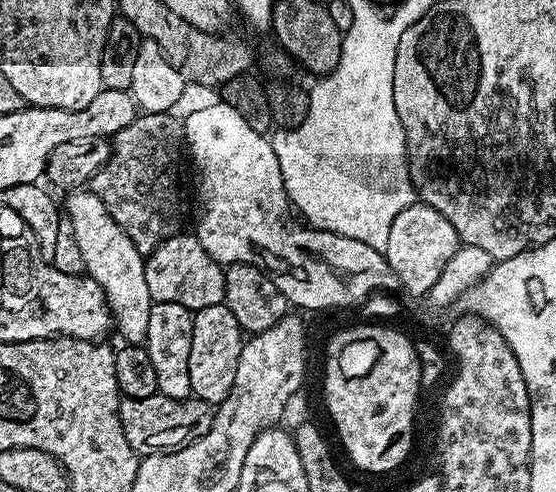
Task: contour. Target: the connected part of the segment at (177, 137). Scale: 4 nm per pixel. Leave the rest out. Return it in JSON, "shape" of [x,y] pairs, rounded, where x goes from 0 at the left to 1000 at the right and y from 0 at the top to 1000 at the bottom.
{"shape":[[[306,228],[250,230],[237,252],[230,252],[230,260],[205,272],[196,325],[180,341],[180,350],[165,358],[158,374],[162,392],[187,411],[187,423],[194,423],[201,447],[223,463],[227,482],[237,496],[245,496],[245,512],[259,520],[329,465],[327,402],[320,396],[320,319],[331,313],[331,256],[313,236]]]}

